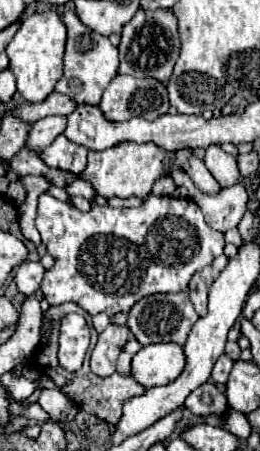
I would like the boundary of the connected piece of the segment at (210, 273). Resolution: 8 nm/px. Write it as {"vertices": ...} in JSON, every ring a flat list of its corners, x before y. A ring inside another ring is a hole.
{"vertices":[[221,255,211,265,207,265,205,269,201,269,199,273,193,275,193,279,189,283,189,297,191,297,191,303,193,303,193,307,195,307,199,317,207,315,207,293,209,293,209,287,213,283,213,279,225,269,227,261,229,259,225,255]]}

